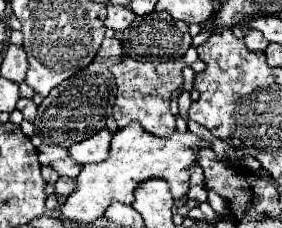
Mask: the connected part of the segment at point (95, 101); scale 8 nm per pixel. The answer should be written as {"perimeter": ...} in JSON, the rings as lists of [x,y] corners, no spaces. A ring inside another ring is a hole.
{"perimeter":[[[104,38],[102,48],[98,50],[94,62],[86,66],[86,70],[80,70],[74,74],[74,78],[68,78],[58,86],[58,90],[52,90],[44,102],[38,106],[38,116],[34,120],[36,134],[42,138],[44,144],[54,144],[68,148],[76,142],[82,142],[90,136],[94,136],[98,130],[106,126],[106,120],[112,114],[112,106],[116,100],[114,94],[114,76],[110,74],[110,66],[114,66],[124,56],[122,46],[116,38]]]}

